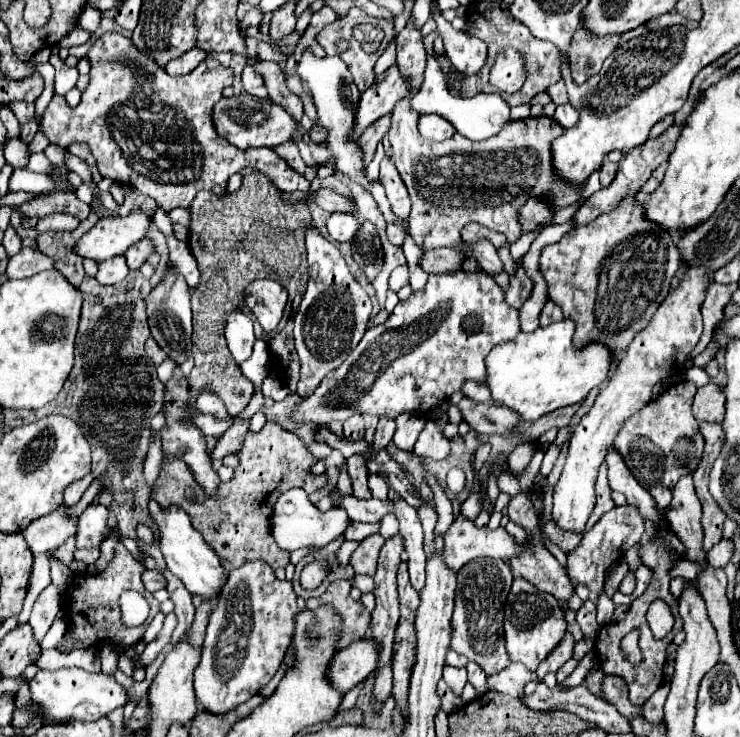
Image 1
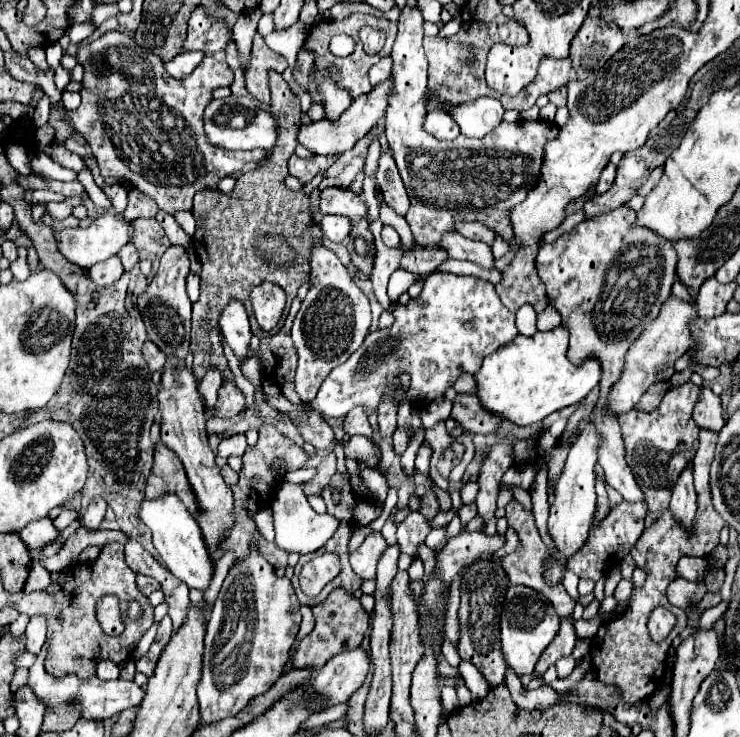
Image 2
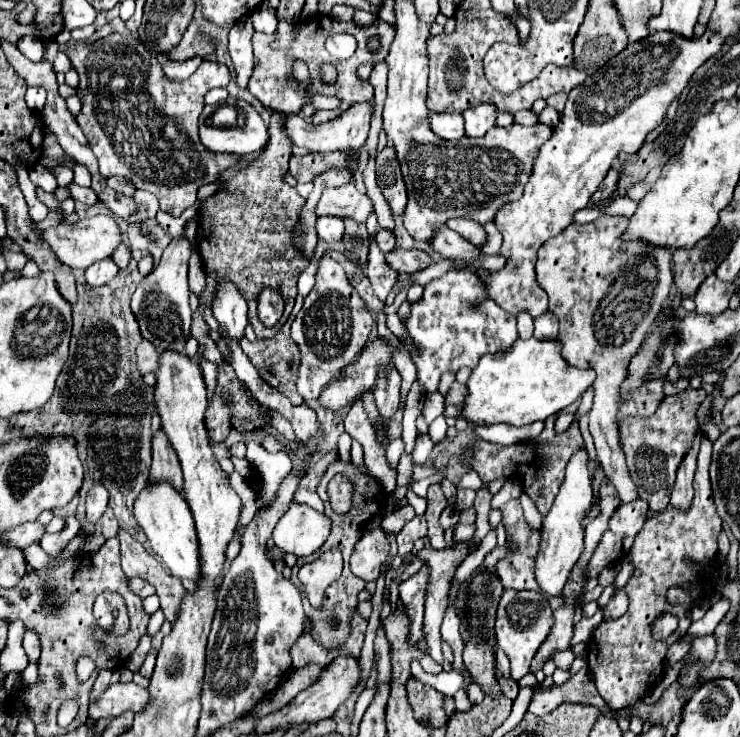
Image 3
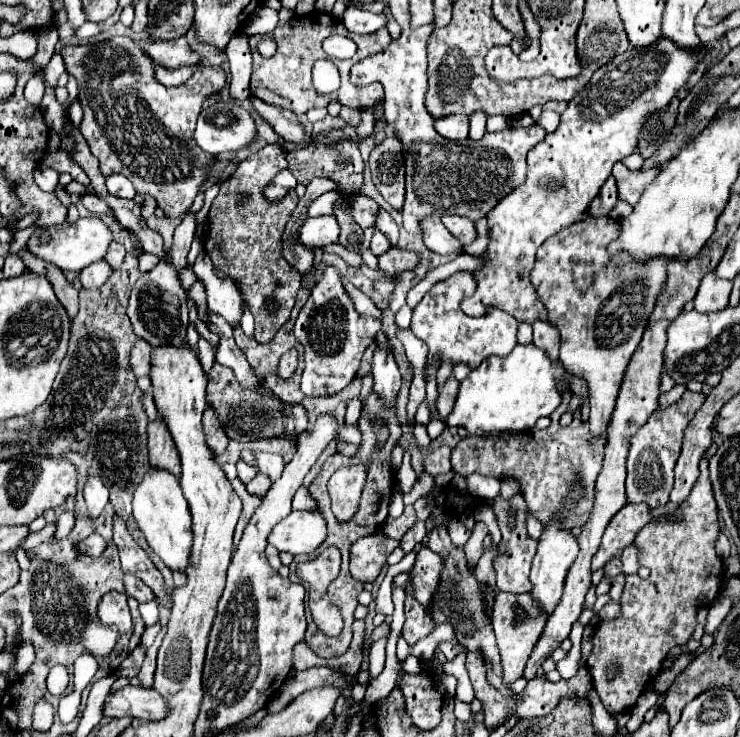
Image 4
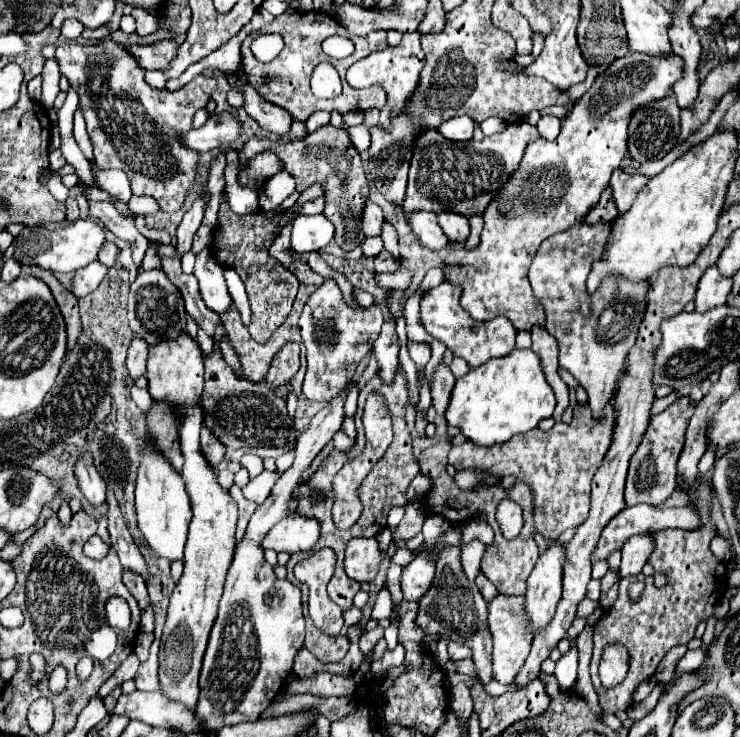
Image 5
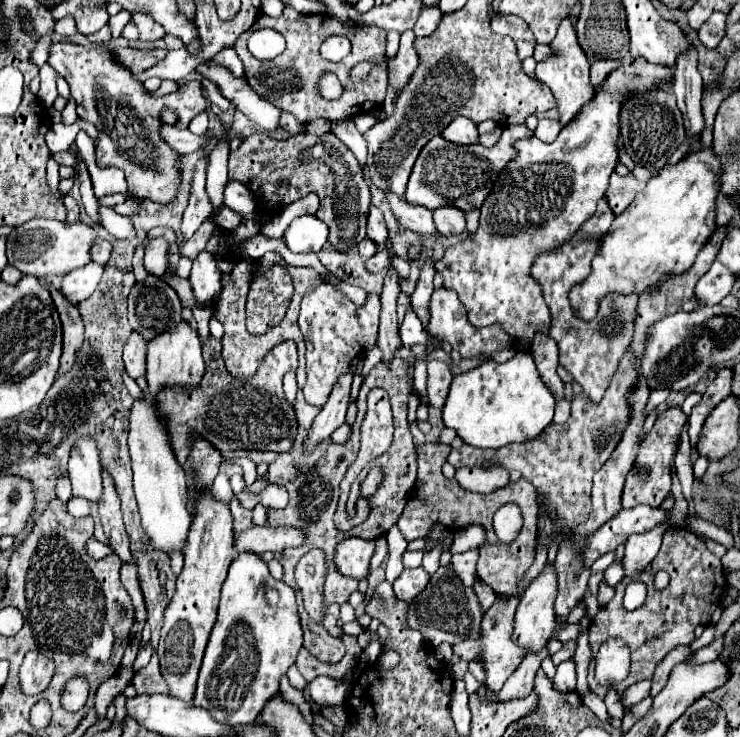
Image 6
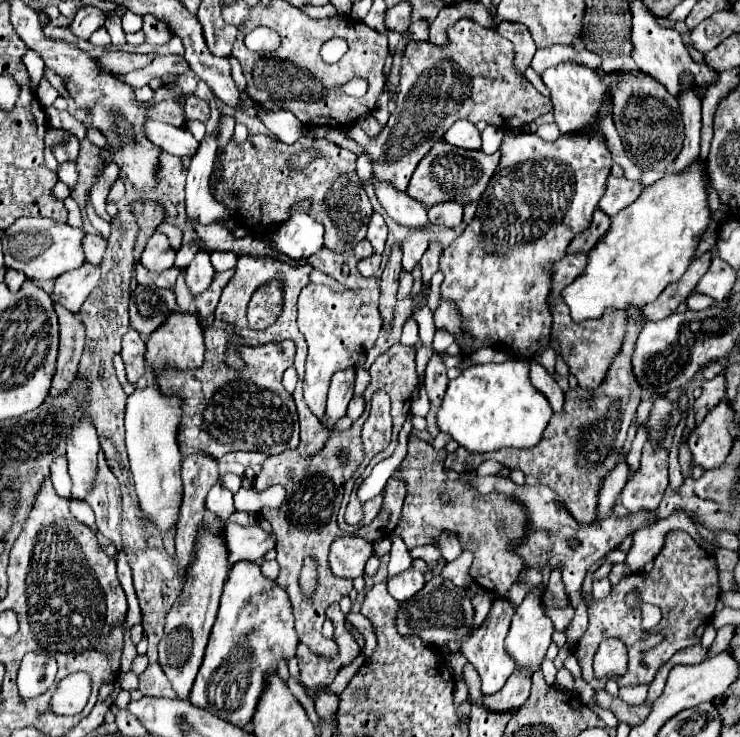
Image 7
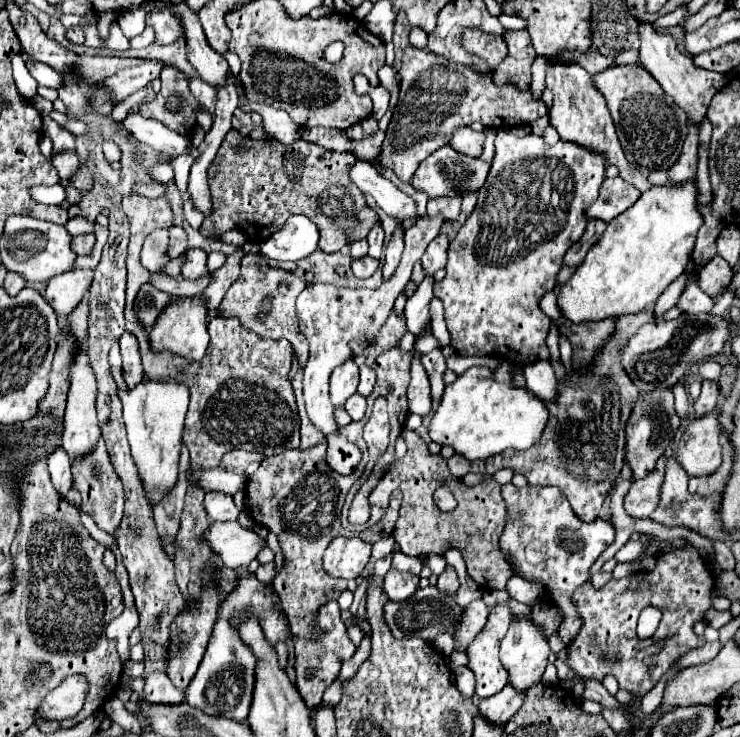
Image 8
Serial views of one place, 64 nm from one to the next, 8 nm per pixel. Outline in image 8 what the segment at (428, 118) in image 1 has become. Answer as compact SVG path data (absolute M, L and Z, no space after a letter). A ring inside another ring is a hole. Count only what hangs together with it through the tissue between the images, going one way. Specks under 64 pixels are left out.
M458 128L450 140L450 146L470 158L480 158L484 148L484 132L474 132L470 128Z

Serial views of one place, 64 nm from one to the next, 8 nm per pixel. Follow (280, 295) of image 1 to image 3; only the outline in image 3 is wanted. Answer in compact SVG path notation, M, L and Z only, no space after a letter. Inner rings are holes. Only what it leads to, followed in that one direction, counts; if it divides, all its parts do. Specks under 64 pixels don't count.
M266 288L260 294L260 300L258 300L258 316L260 316L262 324L264 326L274 326L280 320L282 310L284 310L282 296L278 292L272 292L270 288Z

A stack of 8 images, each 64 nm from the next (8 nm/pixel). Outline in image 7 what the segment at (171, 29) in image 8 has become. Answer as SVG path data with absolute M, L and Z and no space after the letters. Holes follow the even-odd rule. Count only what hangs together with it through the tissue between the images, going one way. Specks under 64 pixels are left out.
M152 14L144 16L144 34L146 34L146 42L148 44L166 44L172 38L172 30L168 28L168 24L164 20L158 20Z

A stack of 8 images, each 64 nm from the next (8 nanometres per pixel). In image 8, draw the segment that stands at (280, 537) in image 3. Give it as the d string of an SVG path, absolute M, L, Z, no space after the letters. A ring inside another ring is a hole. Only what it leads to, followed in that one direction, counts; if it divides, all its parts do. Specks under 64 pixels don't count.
M212 522L204 532L204 542L228 568L246 568L264 546L264 540L254 530L242 528L238 522Z

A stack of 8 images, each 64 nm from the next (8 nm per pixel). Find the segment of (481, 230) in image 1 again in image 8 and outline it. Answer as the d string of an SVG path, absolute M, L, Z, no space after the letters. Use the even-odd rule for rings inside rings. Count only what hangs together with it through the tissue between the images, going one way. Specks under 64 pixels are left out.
M460 194L454 196L442 196L442 198L430 198L428 200L428 214L436 216L442 214L446 220L454 220L460 214Z

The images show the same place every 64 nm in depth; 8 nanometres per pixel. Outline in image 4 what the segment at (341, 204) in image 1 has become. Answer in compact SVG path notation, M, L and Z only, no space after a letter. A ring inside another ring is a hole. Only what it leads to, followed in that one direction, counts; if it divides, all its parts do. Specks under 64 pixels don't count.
M330 190L330 192L322 194L322 196L319 196L310 205L308 215L310 217L333 215L334 200L338 200L338 196L336 196L336 192L334 192L334 190ZM364 194L352 196L352 200L354 200L352 216L360 224L360 228L366 230L370 226L376 226L376 216L380 212L380 206L374 200L370 200L368 196L364 196Z

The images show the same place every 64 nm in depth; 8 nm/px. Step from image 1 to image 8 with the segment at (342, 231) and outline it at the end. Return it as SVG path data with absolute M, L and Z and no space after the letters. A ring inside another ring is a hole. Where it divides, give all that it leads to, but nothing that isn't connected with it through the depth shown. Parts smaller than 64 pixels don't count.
M306 216L288 218L284 228L262 244L262 254L278 262L298 262L318 248L318 228Z

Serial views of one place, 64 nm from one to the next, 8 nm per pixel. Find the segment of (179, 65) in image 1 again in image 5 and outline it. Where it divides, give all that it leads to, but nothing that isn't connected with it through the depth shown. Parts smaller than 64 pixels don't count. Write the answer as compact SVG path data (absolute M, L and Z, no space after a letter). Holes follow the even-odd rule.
M148 70L144 74L144 80L150 88L156 88L156 90L162 90L164 84L166 84L166 76L160 72L160 70Z

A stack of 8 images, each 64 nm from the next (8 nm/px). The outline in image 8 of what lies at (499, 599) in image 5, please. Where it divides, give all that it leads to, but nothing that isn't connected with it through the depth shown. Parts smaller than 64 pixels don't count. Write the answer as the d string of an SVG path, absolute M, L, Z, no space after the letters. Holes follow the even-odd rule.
M496 606L484 630L474 638L474 642L468 646L466 654L470 658L468 668L476 676L476 696L488 698L498 694L506 686L504 668L500 668L500 640L504 638L506 630L510 626L510 612L506 606Z

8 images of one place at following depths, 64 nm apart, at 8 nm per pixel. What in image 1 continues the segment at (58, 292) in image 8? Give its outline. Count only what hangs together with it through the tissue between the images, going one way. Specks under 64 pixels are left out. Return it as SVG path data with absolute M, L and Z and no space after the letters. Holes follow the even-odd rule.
M114 256L112 260L100 262L98 264L98 272L96 272L96 280L100 284L118 284L120 280L124 280L124 276L128 274L128 266L124 264L124 256Z

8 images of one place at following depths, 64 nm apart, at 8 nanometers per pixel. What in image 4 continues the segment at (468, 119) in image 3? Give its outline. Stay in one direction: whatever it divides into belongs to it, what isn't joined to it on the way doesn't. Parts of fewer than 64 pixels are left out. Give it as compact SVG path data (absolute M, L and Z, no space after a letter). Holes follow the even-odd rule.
M472 114L470 116L470 138L480 140L486 132L486 116L484 114Z

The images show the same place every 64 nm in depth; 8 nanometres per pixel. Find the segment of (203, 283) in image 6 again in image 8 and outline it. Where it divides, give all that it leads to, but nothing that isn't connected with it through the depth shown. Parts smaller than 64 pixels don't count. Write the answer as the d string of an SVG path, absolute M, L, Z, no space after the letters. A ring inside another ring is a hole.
M188 248L184 254L184 264L180 272L186 280L196 280L202 274L208 274L206 270L206 252L200 248Z

